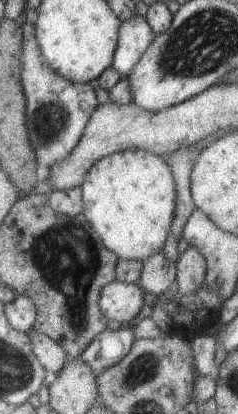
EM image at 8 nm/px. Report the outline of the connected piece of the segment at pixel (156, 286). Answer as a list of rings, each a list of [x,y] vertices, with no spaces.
[[[162,252],[146,257],[142,261],[140,278],[137,285],[143,291],[162,295],[175,282],[175,264],[172,264]]]

